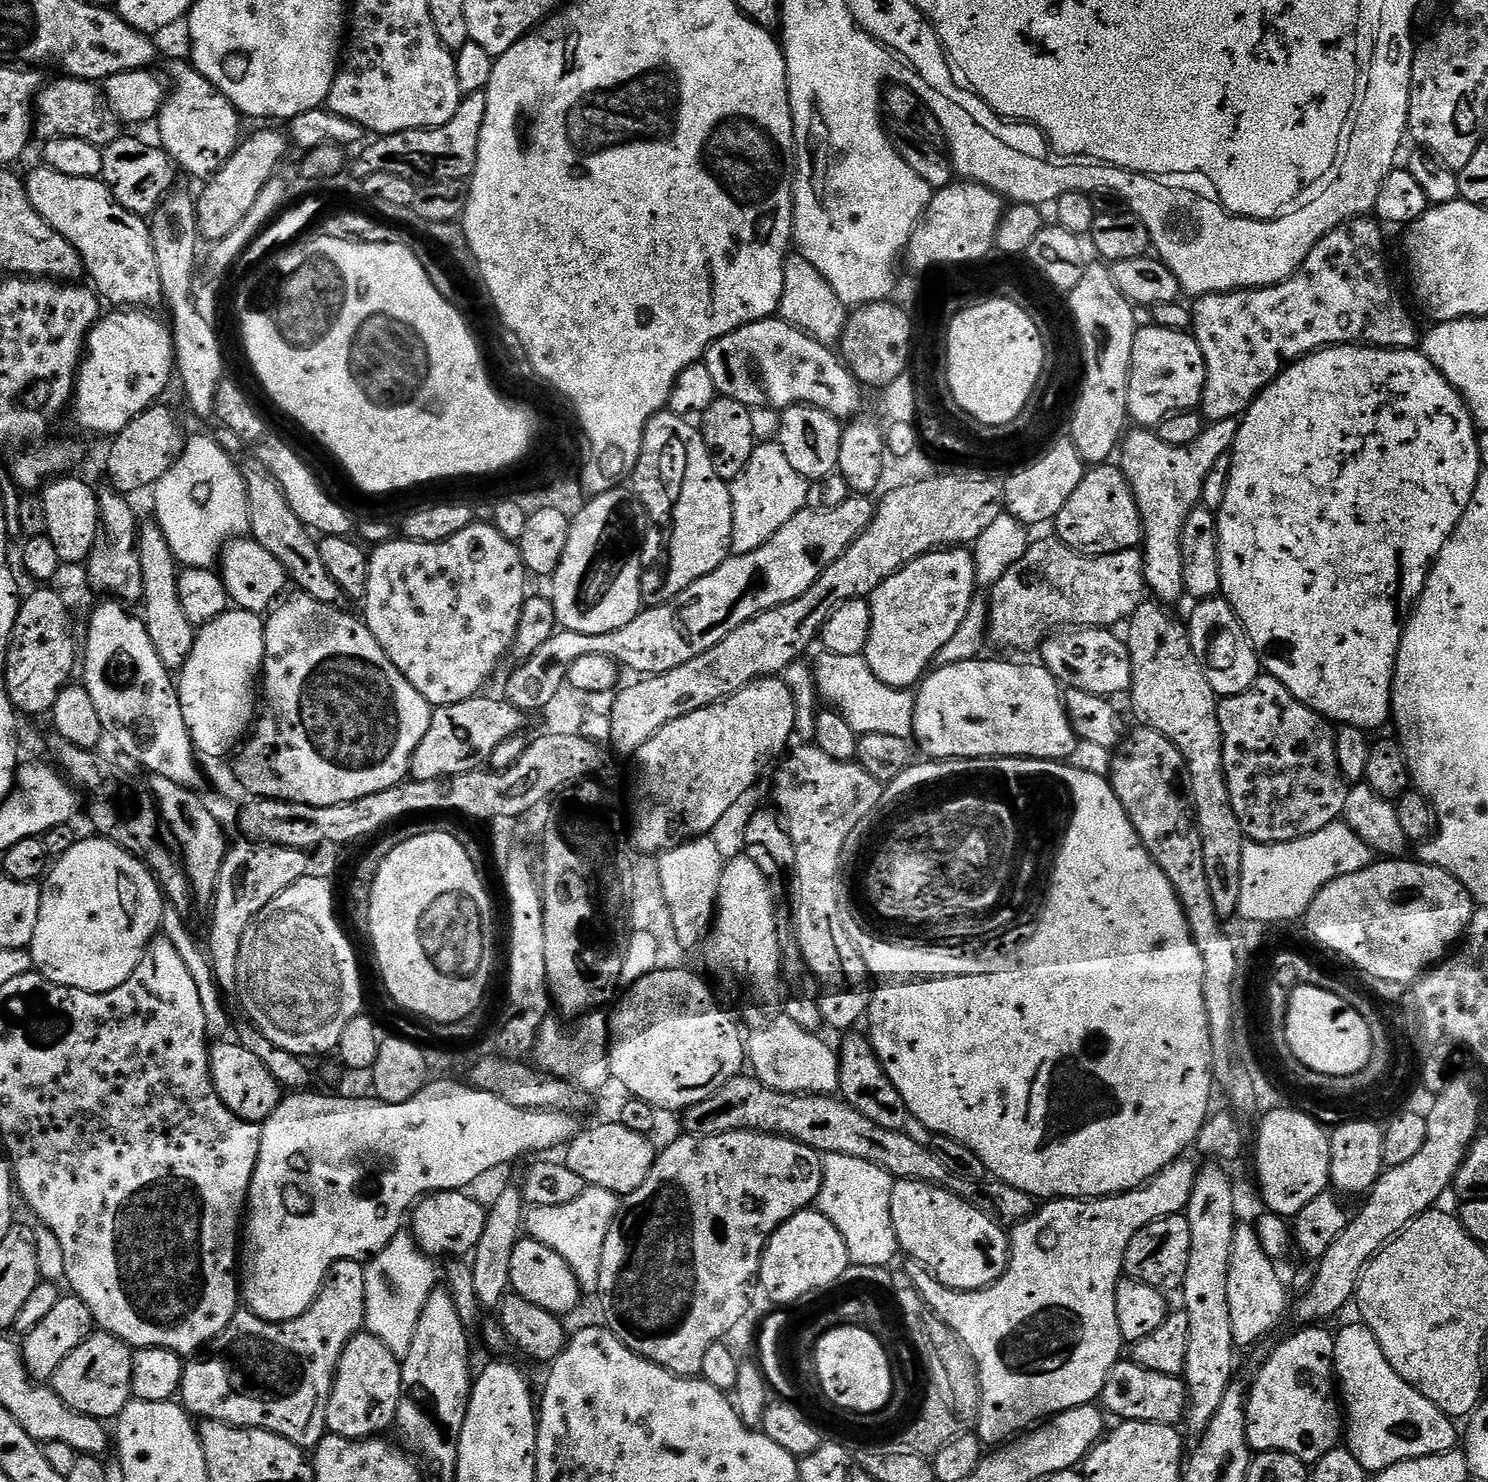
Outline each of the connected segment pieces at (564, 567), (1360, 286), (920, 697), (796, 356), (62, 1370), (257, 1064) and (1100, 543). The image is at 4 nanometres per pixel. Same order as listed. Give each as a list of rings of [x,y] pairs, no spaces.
[[[621,486],[593,495],[582,512],[571,519],[562,562],[558,562],[556,573],[550,578],[550,599],[556,611],[557,625],[563,631],[610,634],[626,626],[642,611],[640,569],[644,566],[645,557],[641,553],[639,556],[628,540],[616,548],[621,532],[618,517],[630,503],[627,491],[627,487]]]
[[[1357,218],[1348,220],[1345,224],[1340,224],[1330,234],[1326,234],[1310,250],[1306,262],[1302,262],[1299,272],[1295,272],[1289,280],[1282,281],[1281,284],[1273,284],[1271,288],[1239,288],[1237,292],[1215,292],[1205,296],[1195,297],[1192,309],[1191,335],[1195,336],[1198,346],[1202,350],[1202,358],[1206,362],[1206,386],[1200,399],[1199,411],[1205,421],[1217,424],[1223,420],[1235,420],[1243,417],[1253,402],[1256,395],[1264,389],[1280,371],[1293,364],[1296,360],[1301,360],[1303,356],[1317,352],[1319,348],[1331,348],[1334,344],[1354,344],[1363,342],[1373,348],[1416,348],[1418,344],[1418,332],[1416,336],[1416,324],[1412,321],[1412,316],[1408,313],[1408,308],[1396,297],[1396,292],[1392,289],[1392,284],[1388,281],[1388,260],[1384,257],[1384,236],[1381,225],[1372,218]]]
[[[984,659],[945,664],[920,681],[914,692],[915,747],[921,748],[928,760],[1006,756],[1067,761],[1078,737],[1064,708],[1062,685],[1052,671],[1040,662],[1011,664],[1008,660]]]
[[[781,318],[759,320],[715,340],[709,346],[702,362],[714,377],[714,386],[719,395],[734,398],[750,409],[769,407],[783,410],[793,408],[796,404],[809,404],[818,410],[826,410],[841,422],[851,421],[859,413],[856,411],[860,408],[862,385],[852,375],[848,365],[842,362],[841,357],[829,345]]]
[[[93,1331],[86,1342],[78,1346],[78,1350],[69,1354],[66,1362],[58,1366],[52,1375],[50,1386],[58,1398],[62,1398],[62,1402],[76,1412],[93,1416],[101,1422],[111,1421],[133,1399],[132,1353],[133,1349],[117,1336],[111,1336],[109,1332]]]
[[[226,1042],[213,1043],[208,1054],[218,1098],[222,1098],[224,1105],[238,1118],[263,1125],[281,1102],[280,1083],[276,1081],[274,1074],[270,1074],[270,1070],[266,1070],[266,1066],[262,1066],[261,1060],[250,1054],[250,1050],[246,1050],[239,1042],[224,1043]]]
[[[1112,462],[1085,471],[1082,482],[1078,482],[1078,490],[1070,494],[1066,506],[1062,506],[1056,516],[1054,527],[1055,539],[1084,556],[1112,556],[1122,550],[1139,549],[1144,539],[1144,519],[1140,516],[1132,488],[1123,468]]]

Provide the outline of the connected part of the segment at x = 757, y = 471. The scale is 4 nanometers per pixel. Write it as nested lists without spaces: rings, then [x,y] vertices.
[[[777,441],[757,443],[747,468],[729,485],[735,526],[732,531],[732,552],[738,554],[756,550],[794,514],[807,507],[809,483],[787,461],[785,451]]]

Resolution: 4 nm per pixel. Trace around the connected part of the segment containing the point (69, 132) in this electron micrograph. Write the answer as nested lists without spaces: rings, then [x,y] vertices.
[[[61,75],[59,77],[60,80],[56,80],[53,84],[45,83],[43,87],[41,87],[38,95],[34,100],[34,136],[37,141],[43,142],[45,140],[53,140],[54,138],[58,138],[61,136],[62,138],[82,138],[82,142],[90,142],[94,146],[98,146],[100,149],[105,149],[108,147],[110,142],[114,142],[122,135],[122,125],[119,120],[116,119],[115,114],[108,109],[108,103],[104,101],[104,94],[99,83],[90,81],[90,80],[79,80],[77,76],[66,76]]]

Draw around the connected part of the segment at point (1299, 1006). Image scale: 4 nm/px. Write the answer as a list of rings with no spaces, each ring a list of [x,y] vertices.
[[[1298,984],[1288,993],[1285,1030],[1289,1048],[1310,1071],[1322,1075],[1358,1074],[1372,1057],[1370,1028],[1362,1015],[1348,1004],[1344,996],[1318,990],[1318,986]]]

